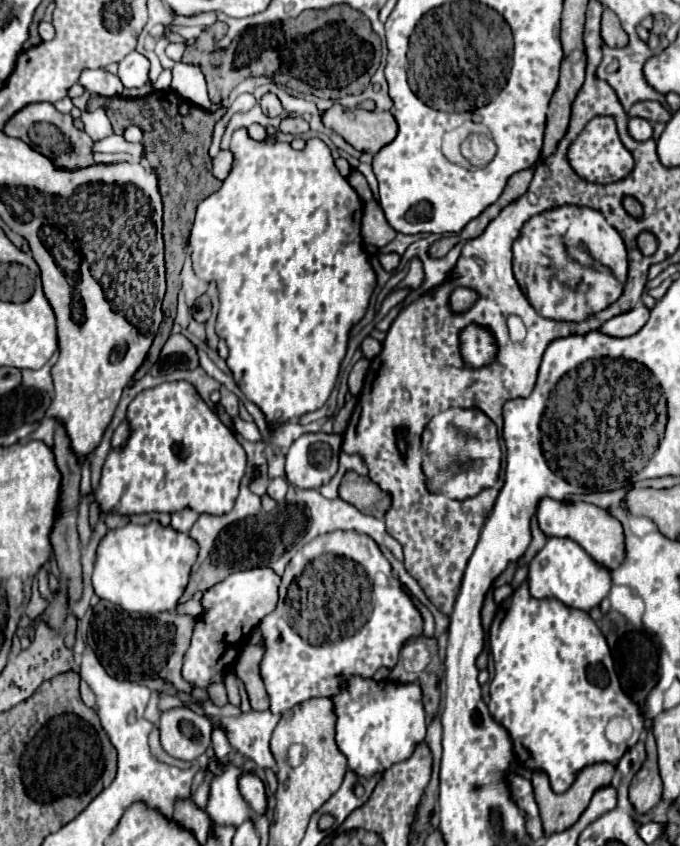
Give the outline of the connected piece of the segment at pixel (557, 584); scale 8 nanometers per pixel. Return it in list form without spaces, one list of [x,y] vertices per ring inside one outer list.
[[[550,537],[548,543],[530,561],[528,581],[532,597],[536,599],[554,597],[560,599],[564,605],[580,611],[590,611],[592,607],[598,607],[612,587],[610,571],[606,567],[590,559],[590,555],[582,547],[578,547],[578,543],[574,543],[572,539],[560,539],[560,537]]]

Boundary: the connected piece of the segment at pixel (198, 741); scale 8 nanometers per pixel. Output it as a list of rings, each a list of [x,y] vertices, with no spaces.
[[[176,707],[160,715],[160,741],[168,755],[194,761],[210,745],[212,723],[188,707]]]

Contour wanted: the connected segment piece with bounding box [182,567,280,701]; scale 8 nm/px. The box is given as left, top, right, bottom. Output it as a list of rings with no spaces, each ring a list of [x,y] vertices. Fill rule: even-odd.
[[[254,567],[250,571],[230,573],[222,583],[206,589],[200,603],[202,615],[196,617],[194,635],[190,639],[190,647],[184,655],[182,677],[192,685],[190,695],[198,701],[208,699],[208,685],[222,683],[226,673],[236,663],[242,647],[248,643],[250,633],[260,625],[260,621],[274,611],[278,603],[278,585],[280,575],[276,575],[270,567]],[[232,633],[232,639],[228,635]]]

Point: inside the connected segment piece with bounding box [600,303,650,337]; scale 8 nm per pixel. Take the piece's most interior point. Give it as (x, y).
(626, 324)

